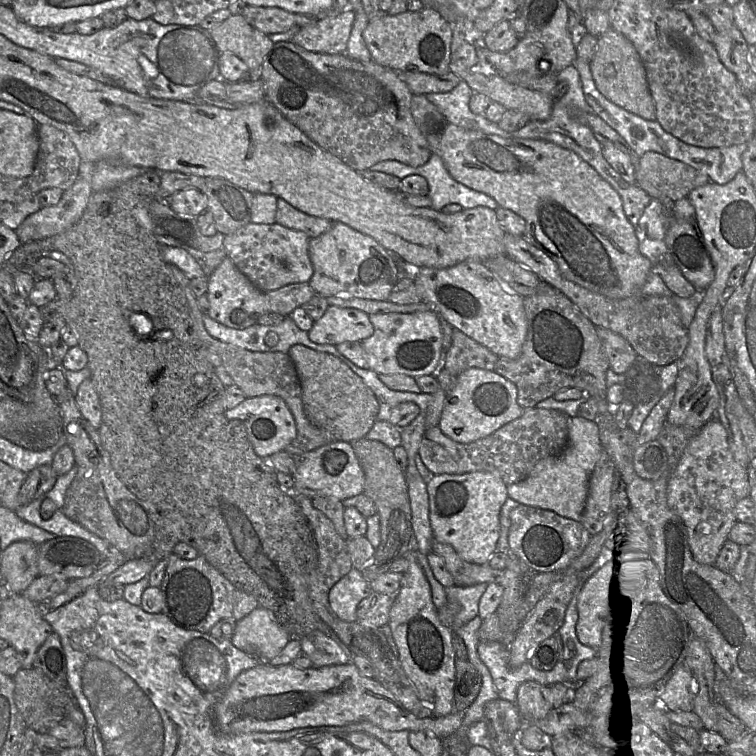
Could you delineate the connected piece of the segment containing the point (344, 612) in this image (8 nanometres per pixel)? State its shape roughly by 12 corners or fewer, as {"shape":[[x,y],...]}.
{"shape":[[352,568],[329,591],[340,620],[355,622],[359,603],[371,592]]}

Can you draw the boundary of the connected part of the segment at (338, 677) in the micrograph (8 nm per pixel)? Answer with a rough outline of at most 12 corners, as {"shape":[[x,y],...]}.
{"shape":[[261,662],[214,709],[226,734],[368,721],[464,736],[463,712],[417,718],[356,665]]}

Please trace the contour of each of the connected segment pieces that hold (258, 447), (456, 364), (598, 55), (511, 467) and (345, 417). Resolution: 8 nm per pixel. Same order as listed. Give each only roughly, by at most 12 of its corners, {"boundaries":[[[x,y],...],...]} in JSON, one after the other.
{"boundaries":[[[276,395],[246,398],[226,410],[243,422],[263,459],[285,451],[296,422]],[[454,329],[444,369],[460,375],[470,368],[492,371],[499,357]],[[599,36],[590,69],[606,99],[656,120],[644,65],[626,37]],[[525,409],[467,444],[437,425],[418,453],[433,474],[489,471],[510,485],[568,443],[566,413]],[[288,355],[309,421],[336,441],[367,438],[379,403],[336,356]]]}

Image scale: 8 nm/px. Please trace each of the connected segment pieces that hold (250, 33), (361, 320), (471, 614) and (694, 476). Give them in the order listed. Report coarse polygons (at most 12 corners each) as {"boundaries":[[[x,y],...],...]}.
{"boundaries":[[[231,14],[209,31],[221,53],[247,64],[261,78],[274,45],[243,14]],[[329,305],[308,337],[337,346],[373,333],[367,313]],[[489,583],[445,588],[447,601],[460,610],[453,632],[478,616],[479,601]],[[714,417],[668,477],[697,562],[715,564],[750,496]]]}

